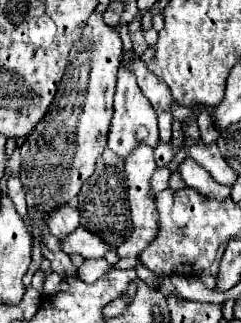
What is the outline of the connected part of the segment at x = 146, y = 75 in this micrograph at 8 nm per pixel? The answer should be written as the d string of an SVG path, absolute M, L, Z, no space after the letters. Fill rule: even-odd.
M136 60L134 66L130 66L130 70L136 74L138 78L138 86L140 90L144 92L144 96L150 100L150 104L154 106L156 112L162 112L162 110L170 110L174 114L174 118L178 118L180 122L184 122L192 112L198 112L202 106L196 106L196 108L184 108L184 106L176 106L168 86L158 80L146 66L146 62L142 60Z

